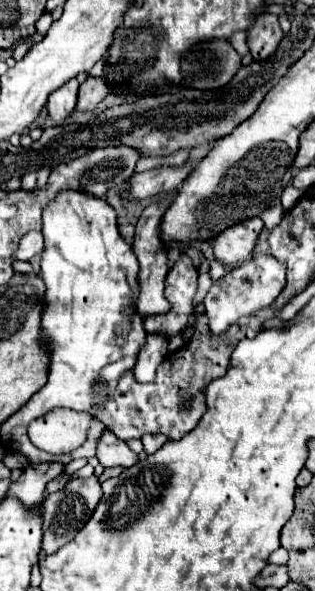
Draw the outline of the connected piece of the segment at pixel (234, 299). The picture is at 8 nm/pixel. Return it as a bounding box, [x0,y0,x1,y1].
[203,254,287,334]

